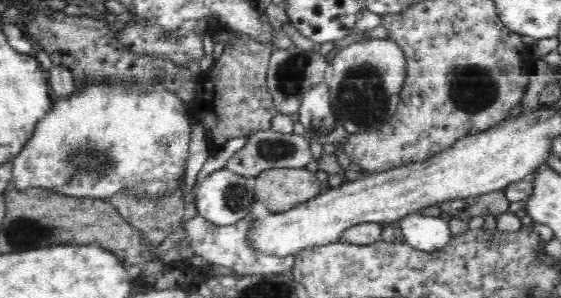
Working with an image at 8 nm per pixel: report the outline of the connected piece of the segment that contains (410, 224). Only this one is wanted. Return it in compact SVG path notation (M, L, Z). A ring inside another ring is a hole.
M420 212L404 217L399 222L404 242L420 251L436 251L450 243L449 223L441 217L424 217Z

